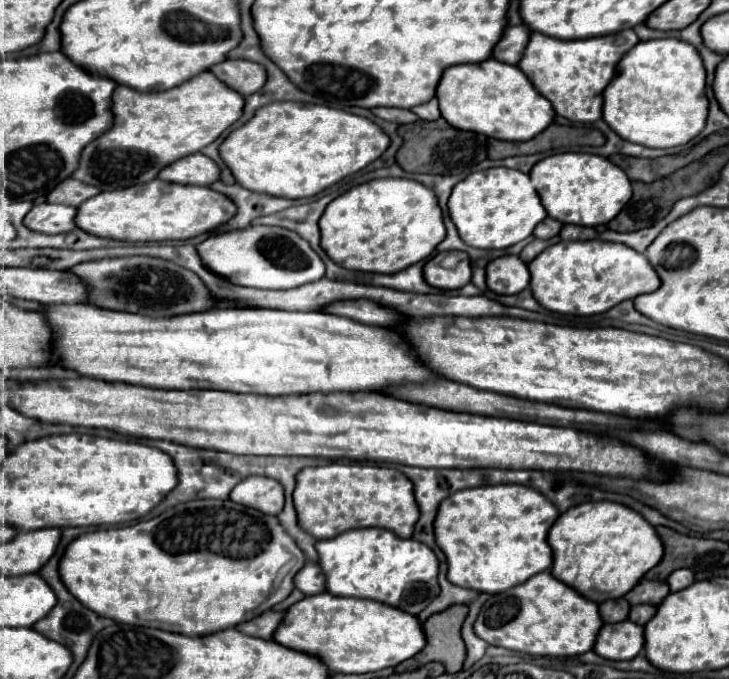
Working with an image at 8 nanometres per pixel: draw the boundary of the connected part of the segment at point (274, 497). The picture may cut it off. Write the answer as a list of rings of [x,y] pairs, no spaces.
[[[248,476],[230,492],[230,500],[264,514],[278,516],[284,508],[284,488],[266,476]]]

